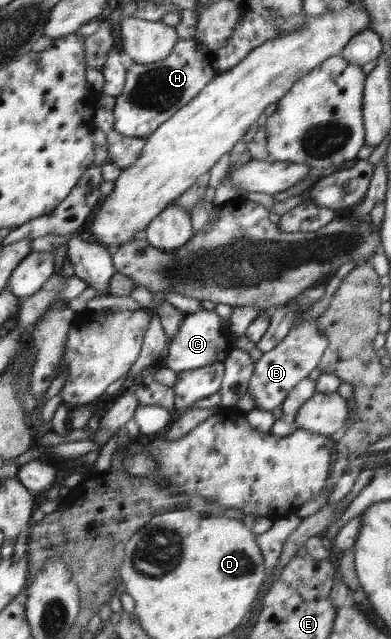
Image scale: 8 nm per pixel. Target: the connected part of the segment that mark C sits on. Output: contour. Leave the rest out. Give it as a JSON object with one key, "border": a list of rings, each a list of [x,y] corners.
{"border":[[[203,308],[201,312],[187,314],[186,320],[180,326],[180,332],[172,338],[169,343],[168,358],[166,358],[166,368],[174,370],[176,373],[200,368],[213,364],[214,362],[223,363],[229,349],[229,334],[221,331],[221,317],[215,311],[208,311]]]}

